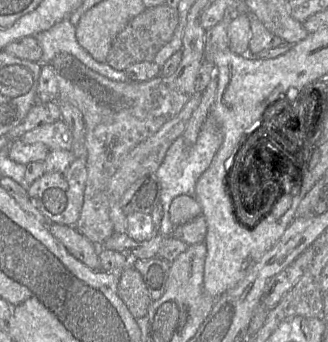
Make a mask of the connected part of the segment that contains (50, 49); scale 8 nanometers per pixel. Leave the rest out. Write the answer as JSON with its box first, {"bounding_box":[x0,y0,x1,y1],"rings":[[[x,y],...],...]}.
{"bounding_box":[35,18,126,81],"rings":[[[65,18],[50,29],[35,35],[41,49],[41,64],[49,63],[57,54],[66,52],[75,56],[85,66],[114,81],[126,81],[124,70],[115,70],[106,62],[96,61],[77,41],[76,26]]]}

